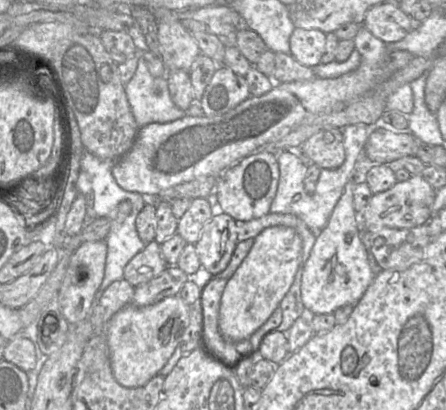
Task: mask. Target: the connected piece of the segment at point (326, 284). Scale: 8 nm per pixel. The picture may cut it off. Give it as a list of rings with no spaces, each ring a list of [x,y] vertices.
[[[352,179],[346,183],[328,223],[317,233],[306,262],[302,275],[301,299],[311,314],[334,314],[342,306],[355,306],[375,278],[360,237],[360,214],[355,211],[353,204],[355,186]]]

